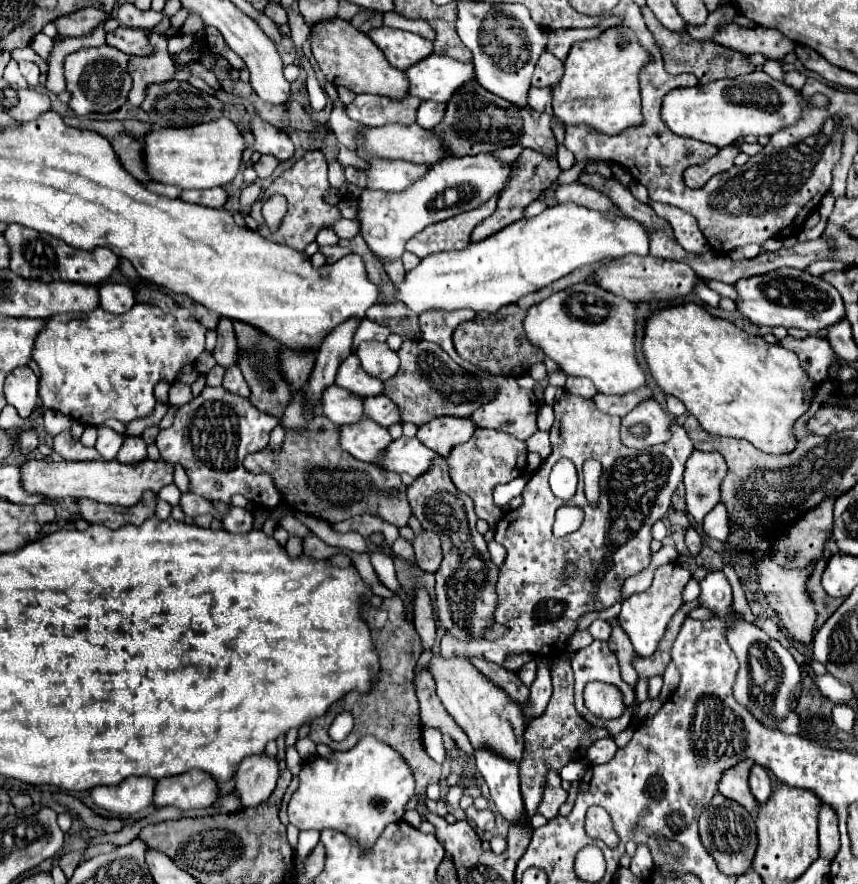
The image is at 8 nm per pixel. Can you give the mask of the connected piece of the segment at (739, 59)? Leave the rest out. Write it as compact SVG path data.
M642 8L642 16L646 26L650 28L650 32L654 34L658 46L662 48L662 56L664 56L664 68L670 74L682 74L682 72L690 72L694 74L702 84L706 82L714 82L714 80L722 80L722 78L736 78L740 74L750 74L754 72L754 66L746 62L746 56L740 52L734 52L730 48L724 48L720 44L714 42L698 42L692 40L688 34L680 36L676 32L670 32L668 28L662 28L662 24L658 24L656 16L650 12L650 8Z

